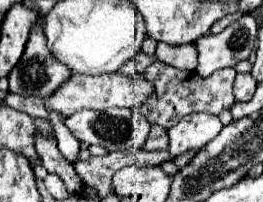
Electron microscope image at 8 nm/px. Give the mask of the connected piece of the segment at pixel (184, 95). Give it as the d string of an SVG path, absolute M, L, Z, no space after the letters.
M156 61L144 71L144 77L154 83L154 93L140 107L140 113L150 123L158 123L166 129L176 125L184 115L190 115L196 111L208 111L208 113L218 115L220 111L230 109L234 103L232 83L236 77L236 69L232 69L232 67L226 67L226 69L212 73L208 79L200 79L200 75L194 75L194 71L180 71L176 67L168 67L166 63Z

